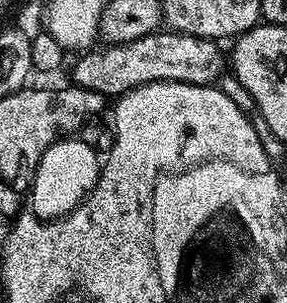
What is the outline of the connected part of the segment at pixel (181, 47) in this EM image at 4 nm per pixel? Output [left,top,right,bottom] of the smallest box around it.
[70,30,224,98]

